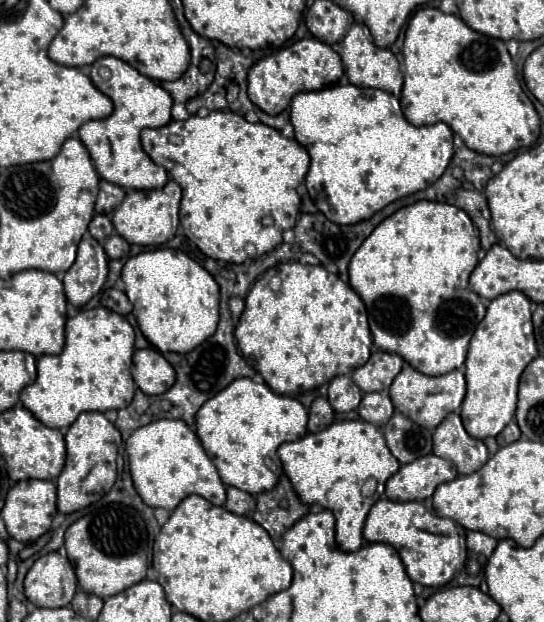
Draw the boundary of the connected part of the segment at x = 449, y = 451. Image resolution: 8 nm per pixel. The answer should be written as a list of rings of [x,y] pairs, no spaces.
[[[450,413],[434,431],[434,453],[452,461],[458,473],[468,475],[488,461],[484,441],[474,439],[462,427],[460,415]]]

